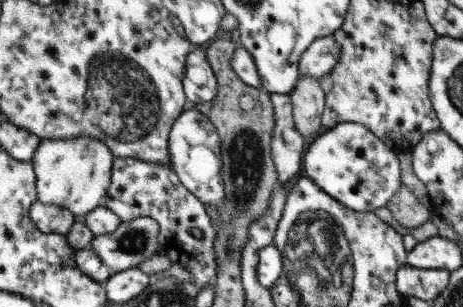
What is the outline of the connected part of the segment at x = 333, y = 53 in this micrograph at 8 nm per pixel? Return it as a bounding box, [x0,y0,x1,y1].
[298,35,339,77]

